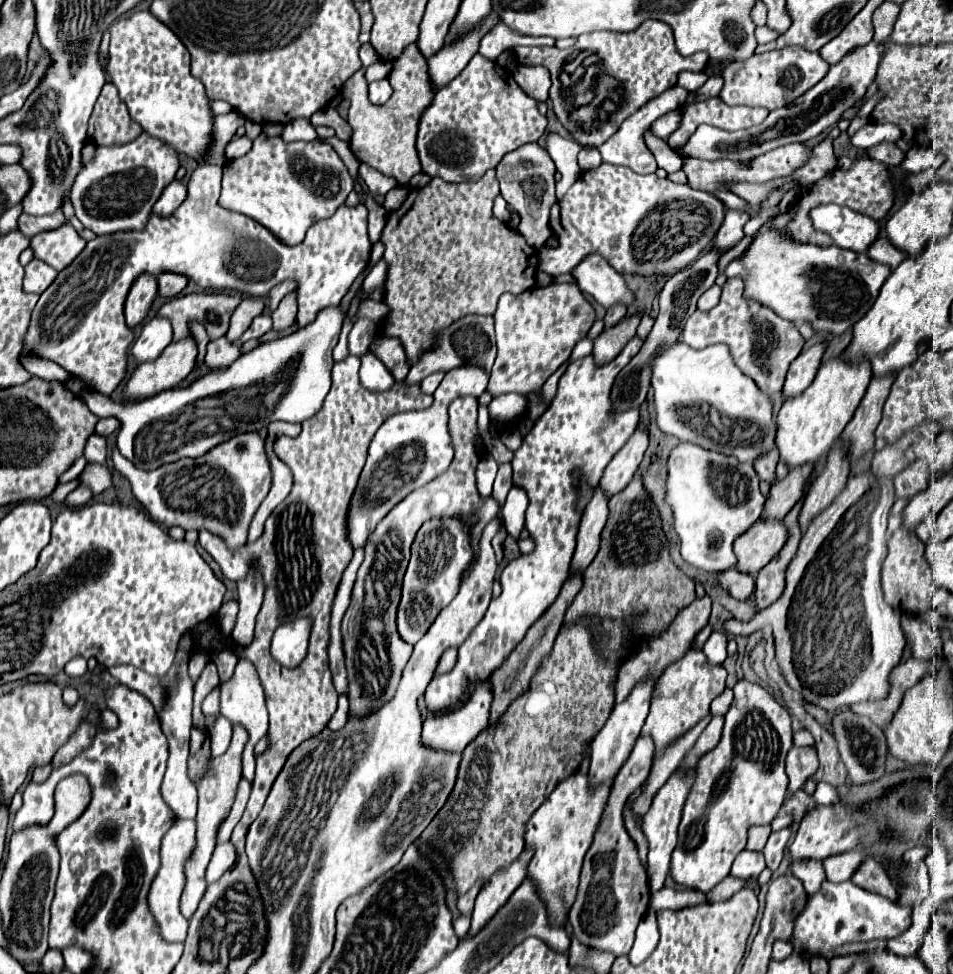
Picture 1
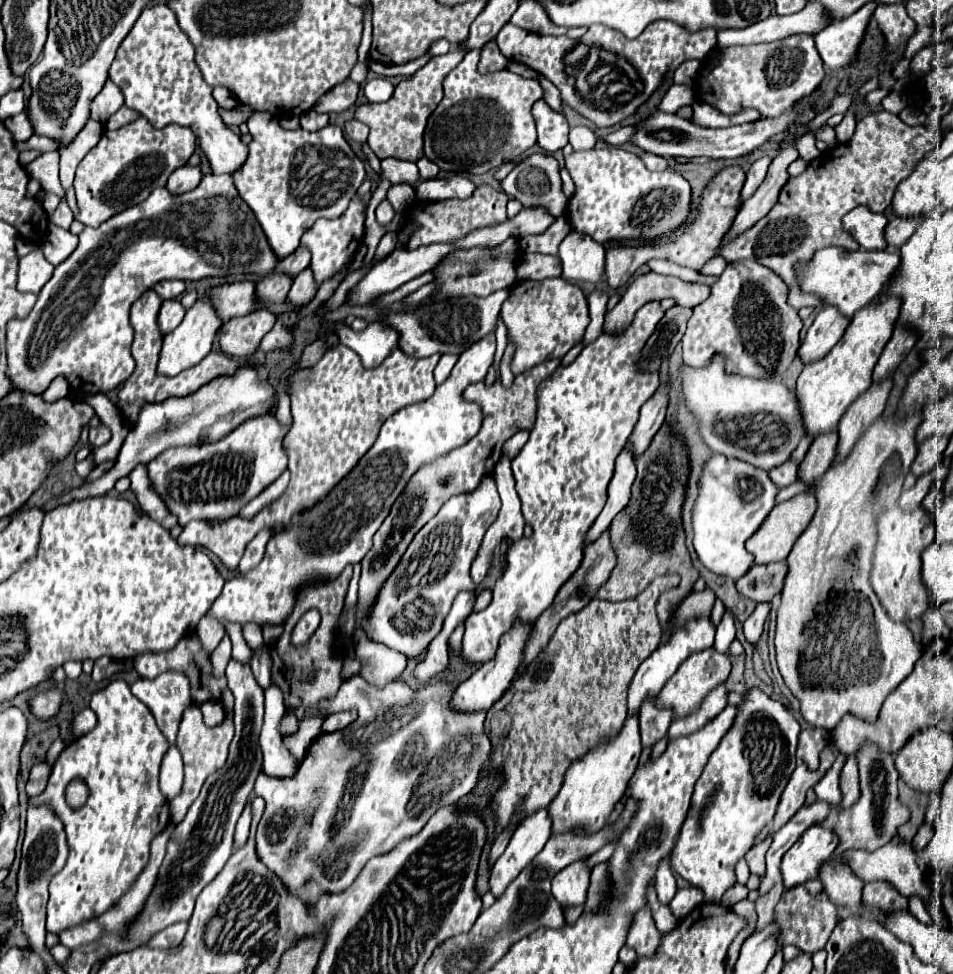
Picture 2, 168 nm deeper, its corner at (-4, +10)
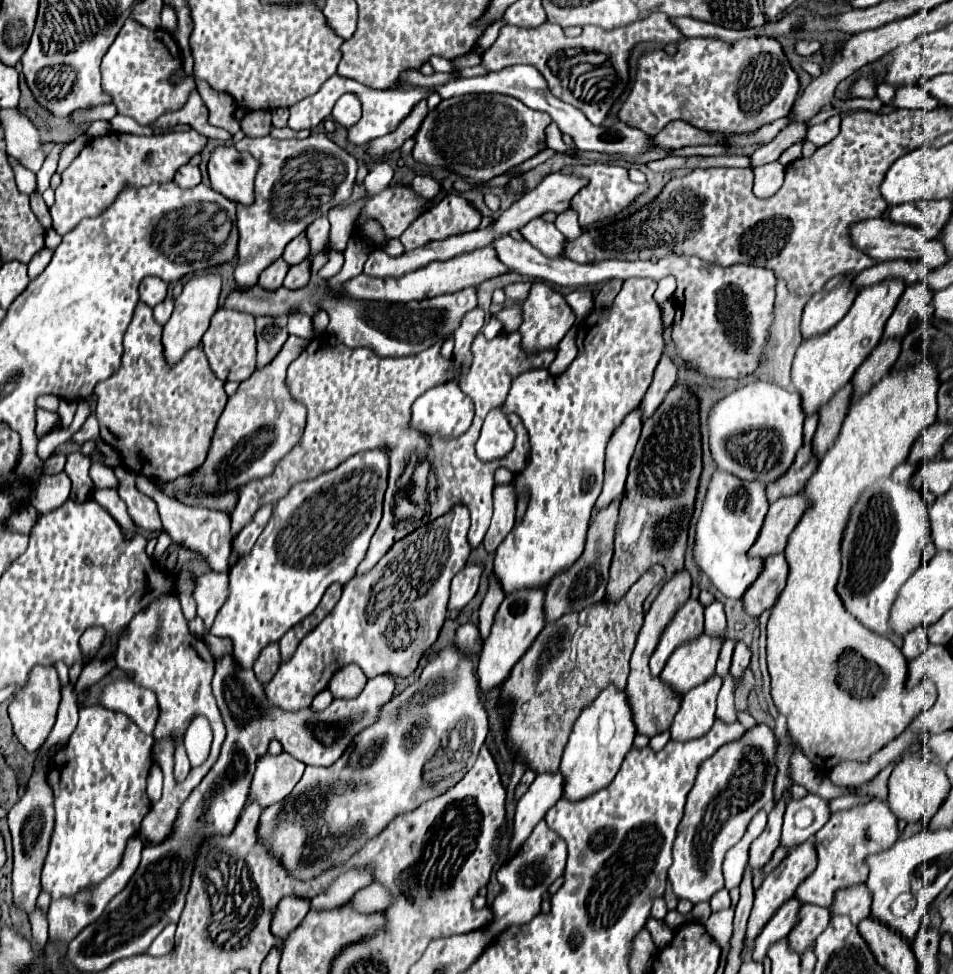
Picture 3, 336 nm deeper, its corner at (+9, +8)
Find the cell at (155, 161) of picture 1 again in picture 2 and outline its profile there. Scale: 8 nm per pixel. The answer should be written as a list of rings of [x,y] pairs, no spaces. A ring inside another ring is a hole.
[[[139,116],[137,120],[133,120],[131,124],[119,128],[119,130],[105,130],[99,144],[83,158],[83,162],[77,168],[75,174],[75,194],[77,194],[77,208],[79,214],[75,214],[75,220],[79,220],[83,226],[101,226],[107,218],[123,212],[127,206],[139,204],[141,200],[145,200],[151,190],[161,188],[167,184],[167,178],[171,176],[173,170],[185,166],[191,158],[191,154],[195,152],[197,146],[197,138],[193,134],[191,128],[183,128],[183,126],[165,126],[161,130],[151,128],[151,124]]]

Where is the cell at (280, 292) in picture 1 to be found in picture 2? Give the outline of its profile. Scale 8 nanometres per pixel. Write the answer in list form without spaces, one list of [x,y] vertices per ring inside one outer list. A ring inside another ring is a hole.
[[[299,246],[299,250],[295,250],[295,254],[287,256],[285,260],[281,260],[275,270],[291,274],[291,276],[297,276],[301,270],[305,270],[309,266],[309,258],[311,258],[309,250],[305,246]]]

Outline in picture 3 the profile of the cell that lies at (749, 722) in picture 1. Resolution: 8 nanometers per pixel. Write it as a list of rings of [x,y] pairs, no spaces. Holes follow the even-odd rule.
[[[756,724],[754,728],[744,732],[742,740],[724,744],[722,748],[718,748],[718,752],[714,752],[714,756],[710,756],[708,760],[702,762],[696,782],[694,782],[694,788],[690,790],[688,800],[686,800],[684,816],[682,816],[678,836],[676,836],[674,848],[672,848],[674,862],[668,870],[668,880],[672,882],[672,890],[678,898],[686,898],[692,904],[698,904],[698,902],[710,900],[712,894],[716,894],[718,890],[724,888],[724,876],[722,876],[724,854],[742,838],[750,820],[762,808],[770,806],[774,800],[774,772],[776,772],[774,752],[776,752],[776,746],[778,746],[776,732],[768,724]]]

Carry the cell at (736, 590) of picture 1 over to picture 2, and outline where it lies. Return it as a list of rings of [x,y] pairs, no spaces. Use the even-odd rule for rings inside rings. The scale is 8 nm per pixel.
[[[771,562],[763,566],[753,566],[747,576],[737,582],[737,590],[753,602],[773,602],[781,590],[787,576],[785,562]]]

